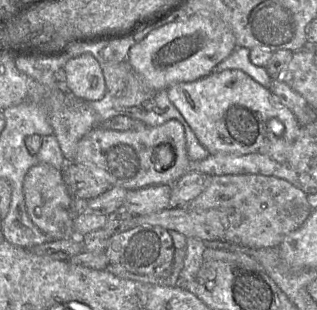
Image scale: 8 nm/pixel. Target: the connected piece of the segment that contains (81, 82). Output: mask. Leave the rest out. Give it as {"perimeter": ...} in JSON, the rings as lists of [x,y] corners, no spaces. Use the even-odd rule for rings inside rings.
{"perimeter":[[[85,53],[71,58],[64,66],[67,84],[75,99],[100,101],[106,94],[105,78],[98,60]]]}

